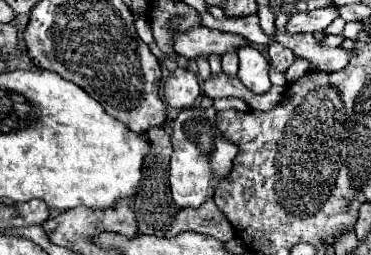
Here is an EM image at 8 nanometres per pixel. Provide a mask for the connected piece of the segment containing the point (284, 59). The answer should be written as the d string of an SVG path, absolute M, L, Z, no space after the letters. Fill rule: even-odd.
M273 41L269 45L269 59L271 59L271 65L275 67L275 71L285 73L295 63L295 53L291 49L283 47L279 41Z

